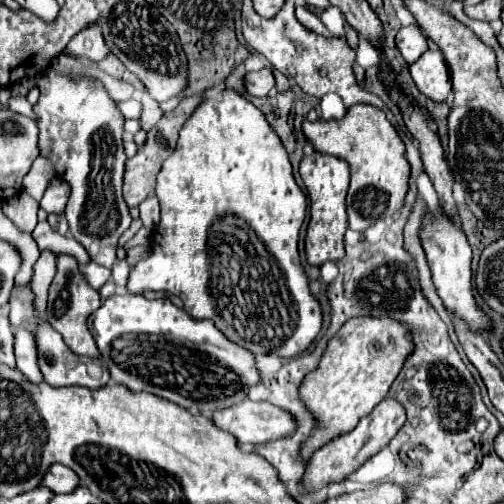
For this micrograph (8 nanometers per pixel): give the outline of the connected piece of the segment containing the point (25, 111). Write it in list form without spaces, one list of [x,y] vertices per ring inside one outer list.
[[[14,95],[14,97],[10,97],[8,105],[10,105],[14,111],[18,111],[20,115],[26,115],[26,117],[30,117],[30,119],[36,119],[34,113],[32,113],[32,105],[30,105],[22,95]]]

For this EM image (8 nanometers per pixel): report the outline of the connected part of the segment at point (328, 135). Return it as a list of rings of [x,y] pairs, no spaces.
[[[352,105],[340,121],[304,121],[302,131],[320,153],[342,157],[350,163],[350,189],[346,197],[350,229],[362,233],[378,219],[402,209],[408,193],[410,165],[404,157],[404,141],[398,137],[386,113],[374,105]]]

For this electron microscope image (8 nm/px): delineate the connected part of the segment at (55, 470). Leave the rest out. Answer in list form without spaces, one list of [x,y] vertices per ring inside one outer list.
[[[54,463],[52,467],[48,467],[48,473],[44,475],[42,485],[52,489],[54,493],[70,493],[78,485],[78,475],[70,467]]]

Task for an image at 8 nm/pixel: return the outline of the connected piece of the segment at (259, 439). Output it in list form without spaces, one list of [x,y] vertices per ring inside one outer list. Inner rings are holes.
[[[250,399],[242,401],[240,405],[216,411],[214,423],[216,427],[232,433],[240,445],[258,445],[284,439],[290,437],[298,427],[298,421],[290,411],[272,407],[268,401],[254,403]]]

